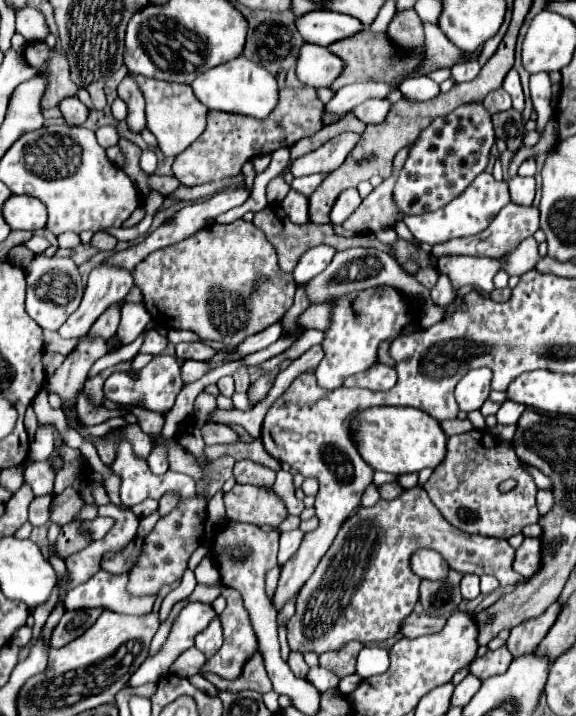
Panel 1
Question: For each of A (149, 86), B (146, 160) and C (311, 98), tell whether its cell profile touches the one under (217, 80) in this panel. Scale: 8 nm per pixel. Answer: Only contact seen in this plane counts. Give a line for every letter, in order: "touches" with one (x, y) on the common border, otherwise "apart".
A: touches (198, 98)
B: apart
C: touches (247, 115)

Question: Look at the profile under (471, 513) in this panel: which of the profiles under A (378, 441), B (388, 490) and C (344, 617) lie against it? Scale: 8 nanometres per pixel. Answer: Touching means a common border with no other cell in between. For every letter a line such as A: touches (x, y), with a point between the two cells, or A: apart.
A: touches (446, 454)
B: apart
C: touches (454, 524)

